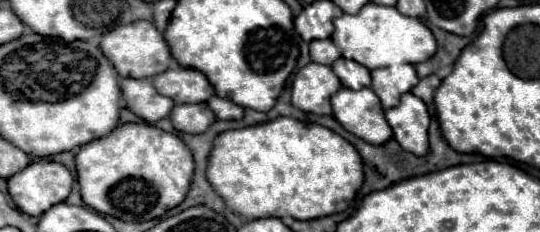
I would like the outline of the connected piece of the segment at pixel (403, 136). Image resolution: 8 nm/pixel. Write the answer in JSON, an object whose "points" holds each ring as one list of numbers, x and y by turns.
{"points":[[413,93,401,95,399,107,387,109,385,119,393,129,393,137,405,151,417,157,429,153,429,143,427,143,429,113,419,97,415,97]]}

